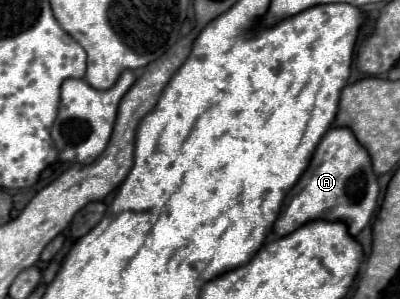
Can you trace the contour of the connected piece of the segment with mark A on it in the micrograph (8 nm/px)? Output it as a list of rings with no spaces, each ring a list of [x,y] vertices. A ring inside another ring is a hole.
[[[332,127],[316,147],[316,153],[306,173],[294,185],[288,199],[284,199],[282,211],[274,223],[274,233],[280,237],[288,235],[300,225],[314,219],[328,219],[328,221],[344,219],[350,225],[348,229],[350,235],[358,235],[368,225],[376,209],[378,195],[380,187],[366,147],[360,145],[352,129]]]

